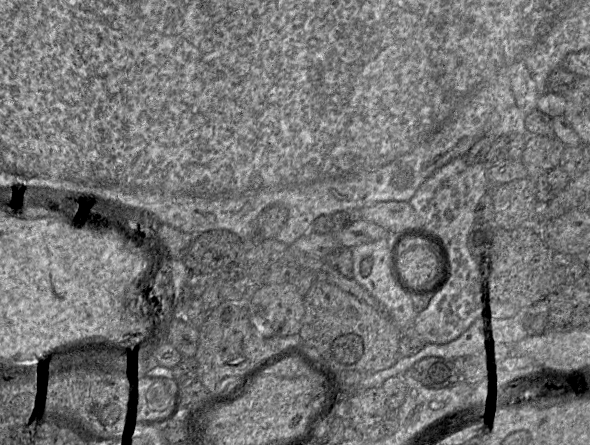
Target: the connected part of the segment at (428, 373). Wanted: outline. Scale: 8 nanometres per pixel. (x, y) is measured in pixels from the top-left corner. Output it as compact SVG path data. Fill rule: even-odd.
M425 357L412 365L410 375L427 388L444 388L461 381L453 362L438 357Z

